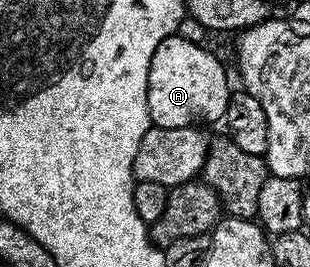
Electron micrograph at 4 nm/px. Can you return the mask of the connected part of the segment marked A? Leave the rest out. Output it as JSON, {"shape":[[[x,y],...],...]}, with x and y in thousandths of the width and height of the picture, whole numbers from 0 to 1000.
{"shape":[[[577,131],[542,135],[500,187],[487,217],[487,262],[474,277],[474,412],[481,457],[500,479],[616,479],[665,472],[723,453],[739,393],[745,326],[739,285],[713,243],[713,225],[687,195],[671,195],[665,169],[632,165]]]}

